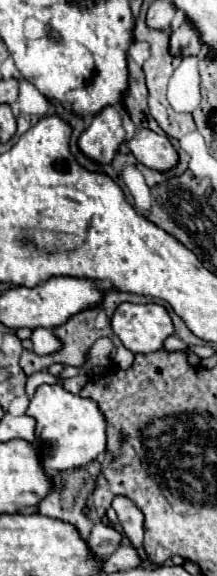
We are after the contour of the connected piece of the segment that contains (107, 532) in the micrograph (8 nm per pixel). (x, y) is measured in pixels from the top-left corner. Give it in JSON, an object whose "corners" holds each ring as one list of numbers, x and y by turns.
{"corners":[[97,523,91,535,87,537,87,545,97,559,109,557,119,547,119,541,121,541,121,533,117,533,113,527,107,527,103,523]]}

